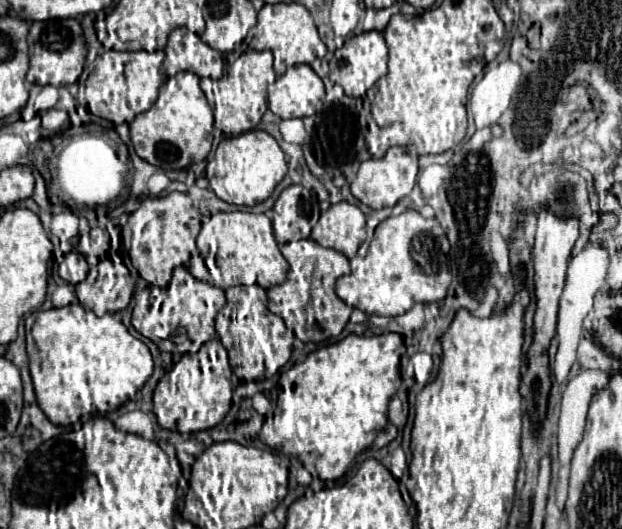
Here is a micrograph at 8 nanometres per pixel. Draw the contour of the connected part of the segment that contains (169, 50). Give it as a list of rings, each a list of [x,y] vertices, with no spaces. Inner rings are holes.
[[[176,28],[164,48],[164,70],[167,76],[188,70],[198,76],[222,78],[224,72],[223,55],[200,40],[198,34],[186,28]]]

